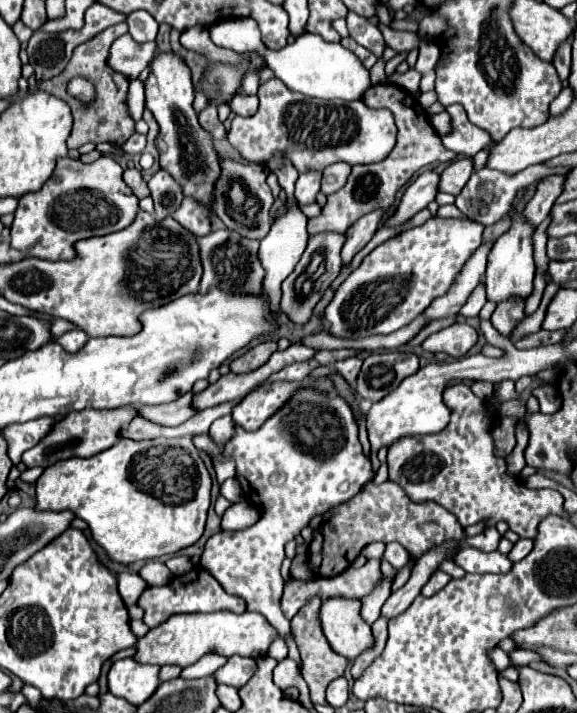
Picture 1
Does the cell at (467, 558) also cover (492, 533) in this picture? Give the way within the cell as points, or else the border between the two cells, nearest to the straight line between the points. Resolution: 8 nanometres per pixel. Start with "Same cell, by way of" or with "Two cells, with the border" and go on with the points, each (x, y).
Two cells, with the border (462, 545), (477, 548), (479, 551), (487, 553), (495, 552), (498, 549)

